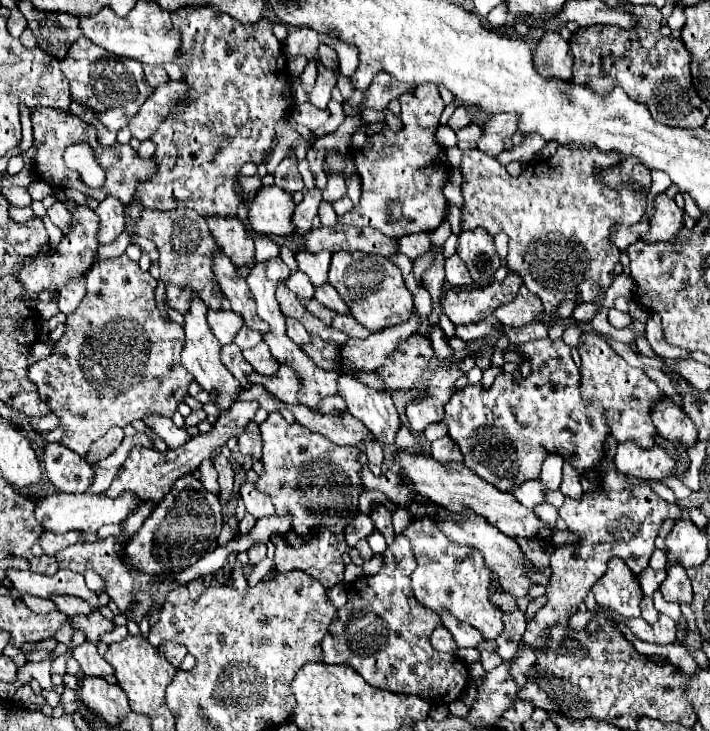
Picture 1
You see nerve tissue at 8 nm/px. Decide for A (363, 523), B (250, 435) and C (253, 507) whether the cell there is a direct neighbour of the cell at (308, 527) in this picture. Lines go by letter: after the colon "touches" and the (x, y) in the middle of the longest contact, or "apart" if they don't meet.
A: touches (342, 531)
B: touches (261, 441)
C: touches (266, 494)

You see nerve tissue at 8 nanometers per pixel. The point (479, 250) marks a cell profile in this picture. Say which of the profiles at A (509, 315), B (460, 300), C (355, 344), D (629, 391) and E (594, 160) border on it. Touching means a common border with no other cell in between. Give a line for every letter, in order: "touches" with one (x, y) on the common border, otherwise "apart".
A: apart
B: touches (484, 285)
C: apart
D: apart
E: touches (482, 230)

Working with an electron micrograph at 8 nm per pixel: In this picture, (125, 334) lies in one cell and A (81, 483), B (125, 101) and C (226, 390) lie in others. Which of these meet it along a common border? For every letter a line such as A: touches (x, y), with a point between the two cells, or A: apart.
A: touches (72, 450)
B: apart
C: touches (180, 355)

